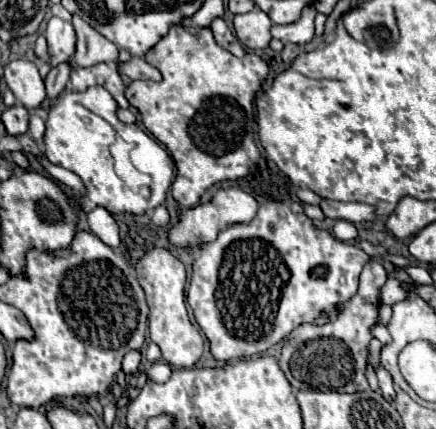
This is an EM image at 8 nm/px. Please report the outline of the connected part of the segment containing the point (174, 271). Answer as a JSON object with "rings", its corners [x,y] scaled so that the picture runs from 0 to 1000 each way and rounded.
{"rings":[[[378,578],[337,583],[314,620],[314,653],[333,676],[342,709],[342,779],[365,802],[374,839],[392,853],[438,858],[466,825],[466,783],[438,755],[424,718],[424,620]]]}

